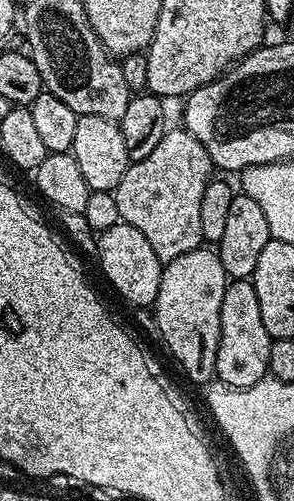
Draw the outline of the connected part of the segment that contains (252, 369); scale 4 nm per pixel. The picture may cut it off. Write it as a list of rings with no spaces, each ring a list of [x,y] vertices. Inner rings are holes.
[[[231,280],[224,291],[224,303],[220,303],[220,347],[216,351],[215,378],[233,389],[247,389],[263,381],[268,376],[268,351],[271,340],[268,327],[264,327],[264,319],[260,319],[260,299],[256,299],[253,280]]]

